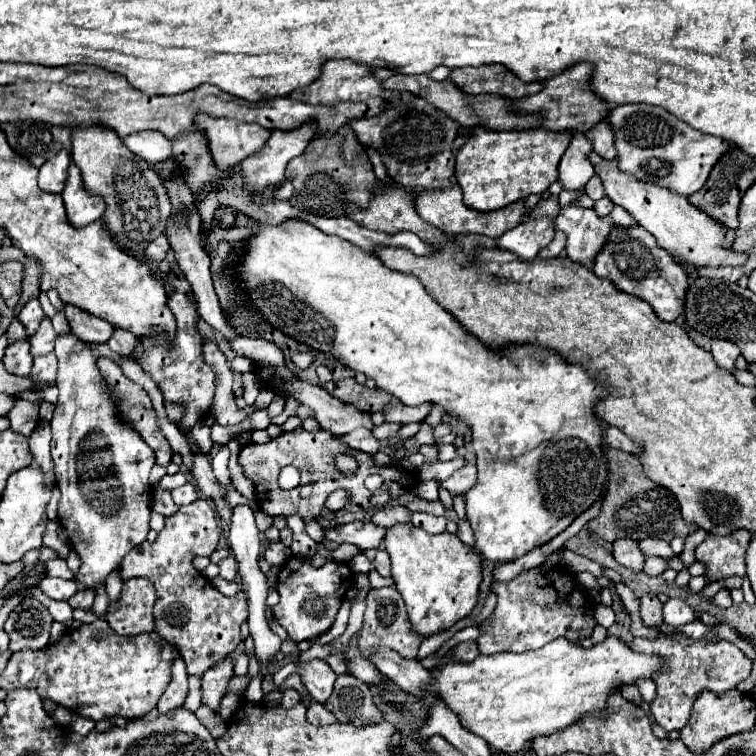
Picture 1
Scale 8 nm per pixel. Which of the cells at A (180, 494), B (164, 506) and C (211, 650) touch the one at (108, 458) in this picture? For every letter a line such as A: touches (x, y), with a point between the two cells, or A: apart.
A: apart
B: touches (150, 498)
C: touches (129, 552)

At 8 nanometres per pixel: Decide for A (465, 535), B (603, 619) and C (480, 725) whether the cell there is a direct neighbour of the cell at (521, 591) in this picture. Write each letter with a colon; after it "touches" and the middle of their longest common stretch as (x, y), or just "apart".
A: apart
B: touches (593, 616)
C: touches (532, 649)

